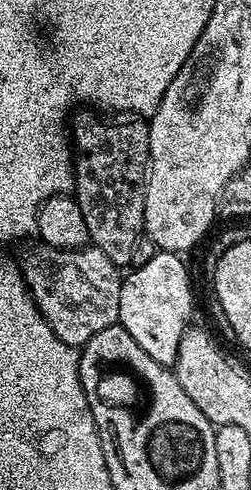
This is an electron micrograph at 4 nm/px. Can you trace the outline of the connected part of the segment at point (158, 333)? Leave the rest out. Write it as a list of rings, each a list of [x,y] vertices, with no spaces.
[[[158,250],[147,265],[133,267],[121,280],[119,289],[119,325],[139,341],[139,349],[155,361],[176,364],[179,341],[191,326],[193,315],[193,283],[180,254]]]

